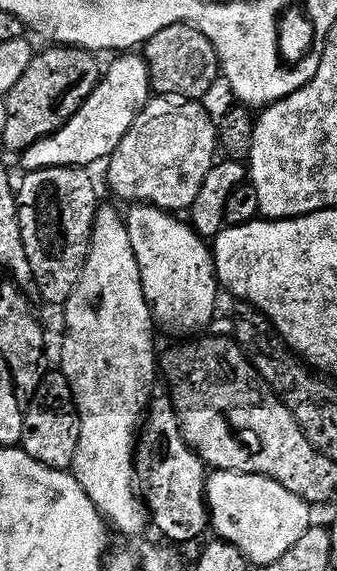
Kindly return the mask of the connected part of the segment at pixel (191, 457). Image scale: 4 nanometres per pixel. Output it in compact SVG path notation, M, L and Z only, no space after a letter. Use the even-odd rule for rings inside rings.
M153 411L147 412L144 428L136 445L134 471L140 482L141 496L152 518L153 528L155 525L170 540L167 542L183 547L182 545L188 544L189 541L196 540L205 529L211 528L210 510L207 509L204 500L208 473L202 460L194 452L186 451L182 457L178 449L165 449L165 437L165 431L158 426L157 415ZM182 501L186 506L182 505Z

